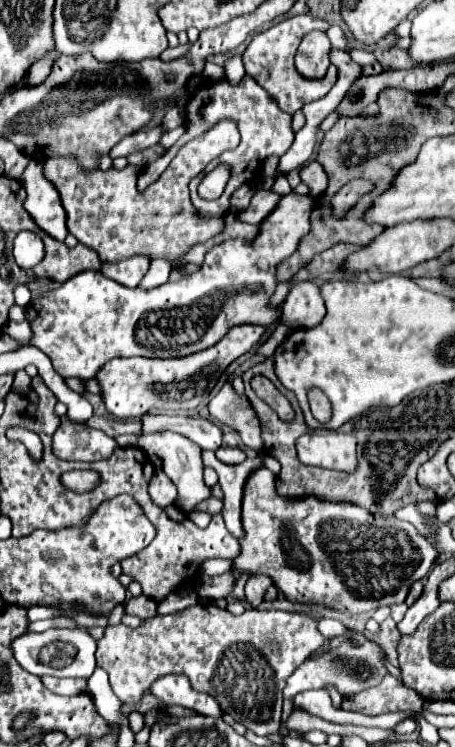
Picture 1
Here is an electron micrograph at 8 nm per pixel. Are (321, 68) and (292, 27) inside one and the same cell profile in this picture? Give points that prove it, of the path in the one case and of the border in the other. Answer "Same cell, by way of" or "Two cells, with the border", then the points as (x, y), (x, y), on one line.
Two cells, with the border (297, 52), (301, 40), (309, 32), (325, 31)

